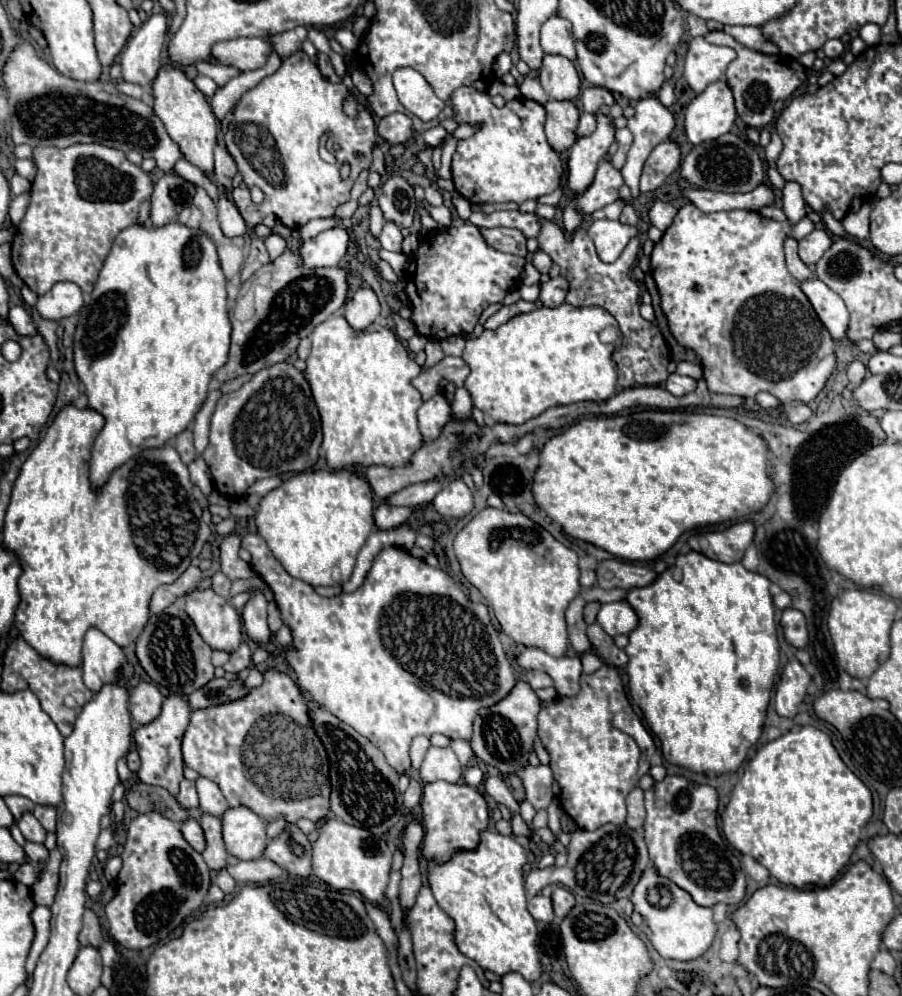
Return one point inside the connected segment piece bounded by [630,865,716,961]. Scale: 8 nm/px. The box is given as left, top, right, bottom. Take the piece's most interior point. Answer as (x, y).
(678, 928)

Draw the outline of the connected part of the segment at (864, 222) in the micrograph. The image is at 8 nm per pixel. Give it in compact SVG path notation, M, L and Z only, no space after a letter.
M864 199L862 207L858 213L848 213L842 219L842 227L848 235L858 237L858 239L868 239L868 223L870 223L870 211L872 211L872 199Z

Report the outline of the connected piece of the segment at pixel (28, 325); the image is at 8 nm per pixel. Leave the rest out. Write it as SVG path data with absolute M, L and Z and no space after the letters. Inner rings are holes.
M22 305L10 307L8 321L18 331L18 335L34 335L36 333L36 329L32 325L32 319L30 319L30 313Z

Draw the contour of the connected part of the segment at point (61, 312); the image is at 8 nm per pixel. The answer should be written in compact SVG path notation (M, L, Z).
M60 281L38 299L36 309L44 319L58 321L78 313L82 303L82 289L72 281Z

